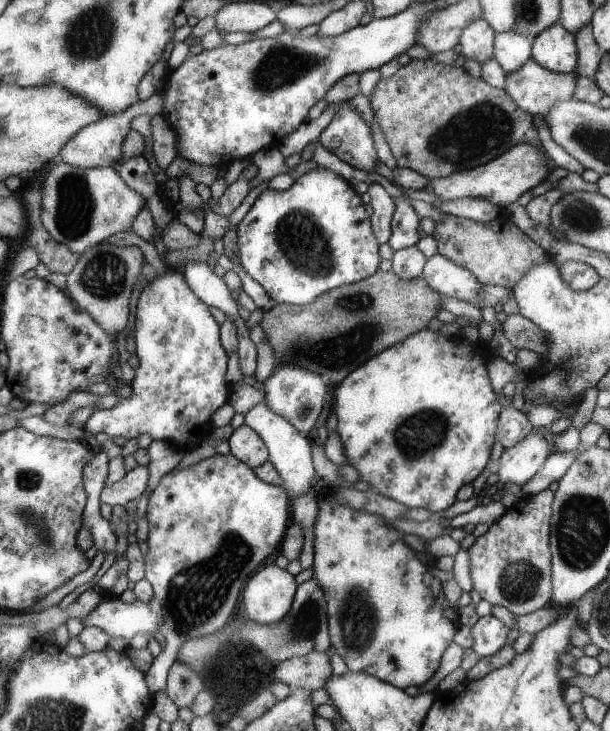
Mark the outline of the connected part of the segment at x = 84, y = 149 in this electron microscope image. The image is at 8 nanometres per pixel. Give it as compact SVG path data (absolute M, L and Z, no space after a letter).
M163 89L156 91L152 98L134 103L130 108L127 108L126 111L122 112L122 114L104 117L98 120L98 122L84 127L83 130L63 148L63 152L59 156L58 161L70 164L70 166L74 166L74 168L93 169L96 167L114 167L116 162L118 163L122 160L122 144L131 129L130 122L132 122L132 118L144 114L148 114L154 118L156 114L161 114L162 108L164 108L163 92Z

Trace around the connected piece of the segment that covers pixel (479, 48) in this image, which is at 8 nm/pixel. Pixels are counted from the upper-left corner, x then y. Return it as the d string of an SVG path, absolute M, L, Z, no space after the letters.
M484 19L472 20L460 34L460 52L464 58L486 64L494 60L496 32Z

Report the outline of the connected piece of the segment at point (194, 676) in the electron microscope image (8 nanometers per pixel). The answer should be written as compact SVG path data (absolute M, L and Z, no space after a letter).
M179 658L170 665L164 692L178 708L190 708L203 688L203 677L194 672L194 668L190 668L188 664L182 664Z

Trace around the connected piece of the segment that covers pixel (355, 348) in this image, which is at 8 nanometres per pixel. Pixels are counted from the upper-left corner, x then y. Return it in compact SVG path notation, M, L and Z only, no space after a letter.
M378 271L366 280L335 288L320 295L307 305L278 304L269 311L263 311L260 322L268 344L274 349L275 364L294 364L300 368L324 376L335 387L343 382L352 371L386 348L406 340L408 336L428 329L428 323L442 310L443 294L436 292L421 276L412 280L400 278L394 271Z

